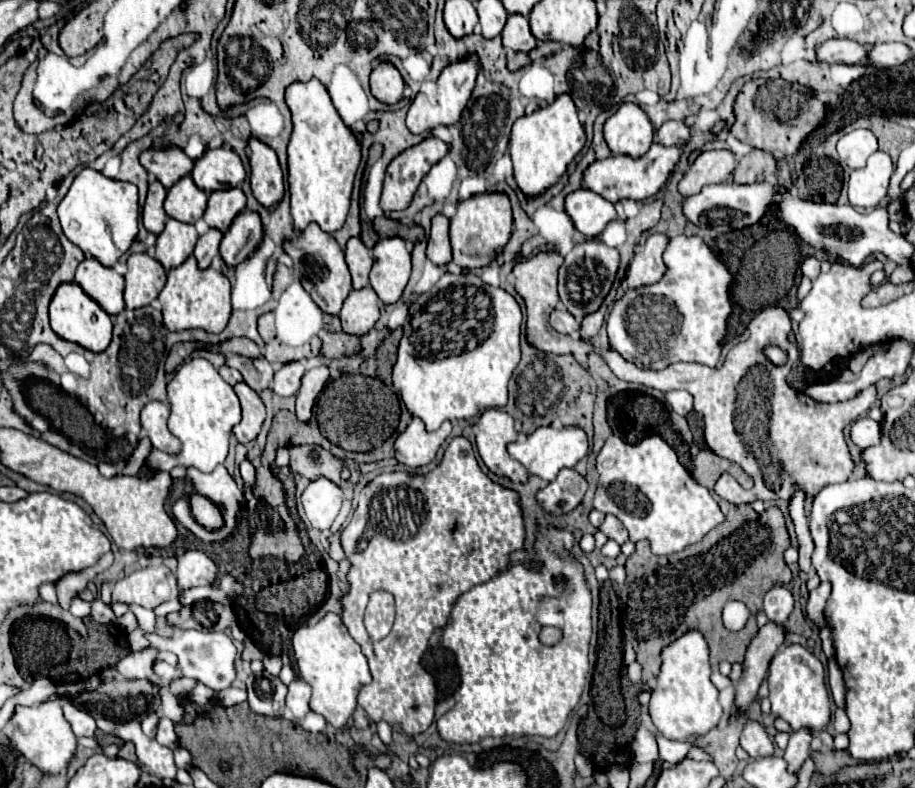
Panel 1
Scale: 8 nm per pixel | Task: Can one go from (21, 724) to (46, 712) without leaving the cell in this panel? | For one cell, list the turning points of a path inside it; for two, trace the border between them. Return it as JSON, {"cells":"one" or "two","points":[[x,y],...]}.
{"cells":"one","points":[[32,715]]}

